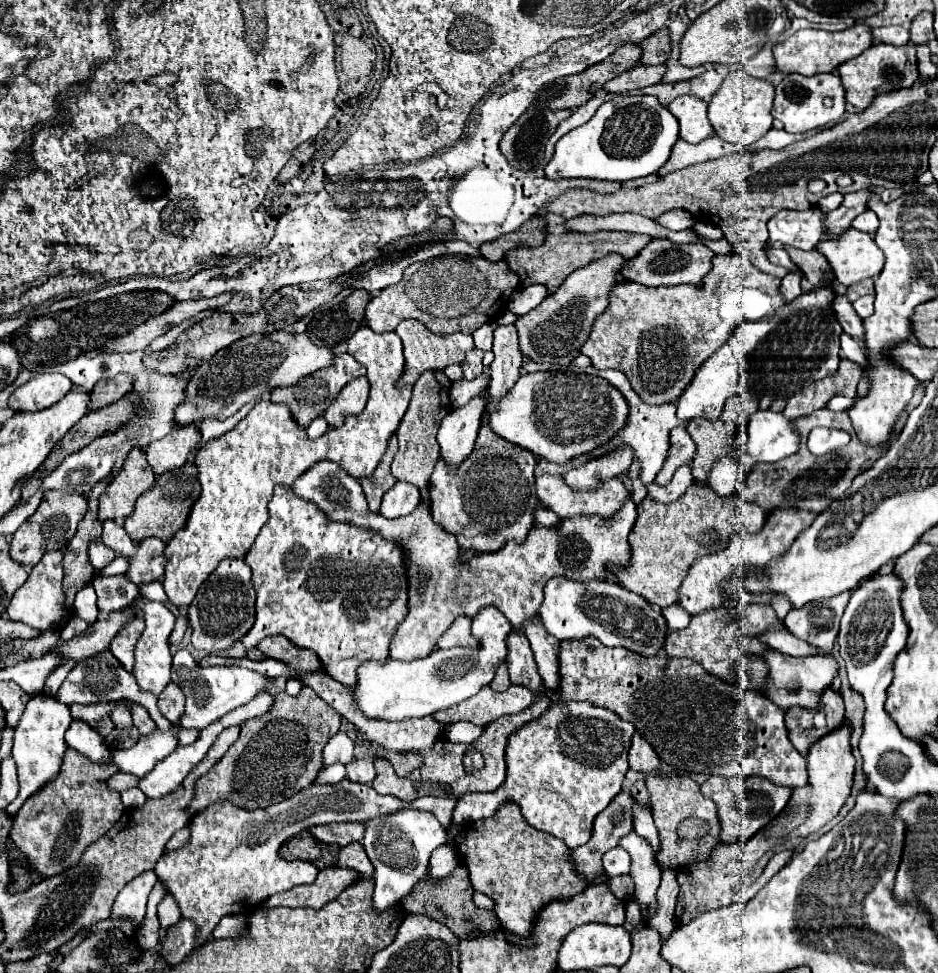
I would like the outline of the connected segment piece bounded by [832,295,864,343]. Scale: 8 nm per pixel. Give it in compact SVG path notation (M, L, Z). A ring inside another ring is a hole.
M838 295L832 303L832 309L838 317L838 323L842 325L844 333L848 333L852 339L856 339L858 343L862 343L862 319L858 317L858 313L854 311L852 303L844 297L844 295Z

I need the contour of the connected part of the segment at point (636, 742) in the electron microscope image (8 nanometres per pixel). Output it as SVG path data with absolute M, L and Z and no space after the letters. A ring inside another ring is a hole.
M636 733L632 737L628 763L630 763L630 769L640 771L640 773L652 773L660 767L660 759L658 759L656 751L652 749L652 745L640 733Z

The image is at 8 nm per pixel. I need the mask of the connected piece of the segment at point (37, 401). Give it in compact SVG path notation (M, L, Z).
M50 373L50 375L38 375L18 387L8 401L8 407L12 411L42 411L46 407L52 407L58 403L68 391L72 389L72 383L68 377Z

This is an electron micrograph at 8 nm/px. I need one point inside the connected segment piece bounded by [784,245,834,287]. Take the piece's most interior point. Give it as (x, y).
(813, 265)

